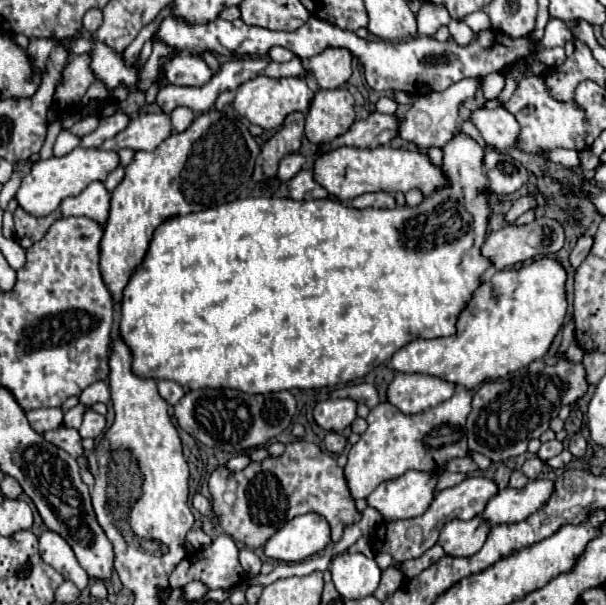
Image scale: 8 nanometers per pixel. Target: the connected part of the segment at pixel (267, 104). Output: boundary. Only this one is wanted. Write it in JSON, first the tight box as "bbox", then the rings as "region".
{"bbox":[234,77,312,129],"region":[[[254,77],[246,83],[242,83],[236,89],[236,99],[234,99],[234,109],[246,117],[250,123],[260,125],[264,129],[278,129],[288,113],[294,111],[308,111],[312,91],[306,85],[304,79],[300,77],[288,77],[288,79],[272,79],[272,77]]]}

